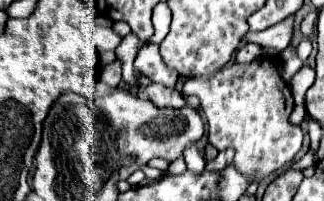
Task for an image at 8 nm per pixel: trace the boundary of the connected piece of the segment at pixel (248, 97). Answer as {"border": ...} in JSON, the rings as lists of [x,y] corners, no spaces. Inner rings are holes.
{"border":[[[261,56],[261,58],[253,60],[251,64],[229,64],[229,66],[221,68],[217,74],[213,74],[209,79],[192,78],[186,80],[182,94],[184,96],[194,95],[201,100],[203,114],[205,114],[205,118],[209,122],[209,142],[217,150],[235,148],[235,158],[233,158],[235,166],[239,168],[241,174],[253,176],[253,182],[261,182],[265,176],[269,176],[271,172],[279,170],[283,164],[289,164],[295,158],[295,154],[299,152],[299,148],[301,148],[301,142],[303,142],[305,134],[303,134],[301,126],[293,126],[289,122],[289,114],[295,108],[293,94],[291,94],[289,84],[285,84],[279,78],[275,58]]]}

